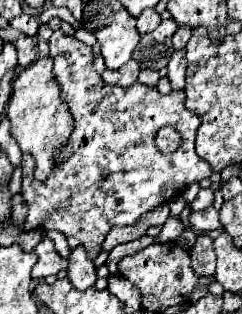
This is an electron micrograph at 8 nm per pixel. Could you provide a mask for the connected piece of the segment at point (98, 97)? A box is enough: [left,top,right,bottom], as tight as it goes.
[21,31,213,261]

